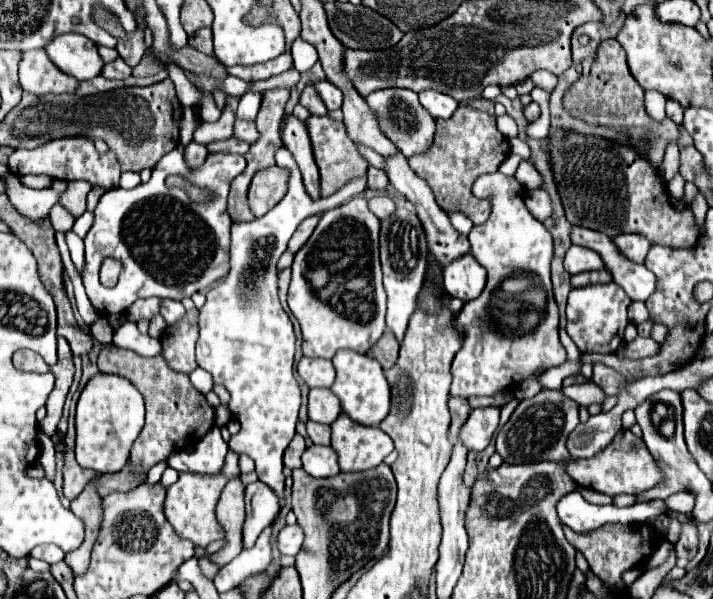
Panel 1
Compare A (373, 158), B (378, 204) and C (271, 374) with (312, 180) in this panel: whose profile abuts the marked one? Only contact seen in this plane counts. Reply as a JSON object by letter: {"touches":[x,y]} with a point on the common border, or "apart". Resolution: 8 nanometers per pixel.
{"A":"apart","B":"apart","C":{"touches":[300,173]}}

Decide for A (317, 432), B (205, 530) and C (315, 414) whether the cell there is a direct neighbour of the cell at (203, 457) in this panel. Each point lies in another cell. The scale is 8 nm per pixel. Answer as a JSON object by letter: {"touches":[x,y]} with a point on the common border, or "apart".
{"A":"apart","B":{"touches":[208,473]},"C":"apart"}

